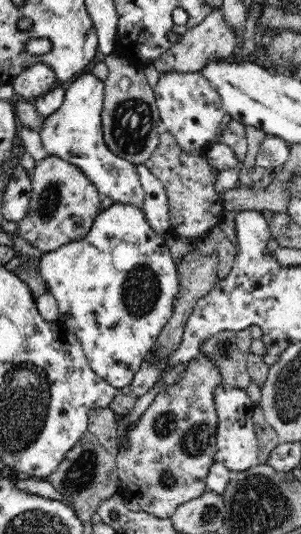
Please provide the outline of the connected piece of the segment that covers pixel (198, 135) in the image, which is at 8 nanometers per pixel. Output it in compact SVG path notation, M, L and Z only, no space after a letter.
M162 71L153 91L160 128L170 131L184 151L200 150L204 154L215 143L214 138L225 115L222 99L211 82L198 71Z

